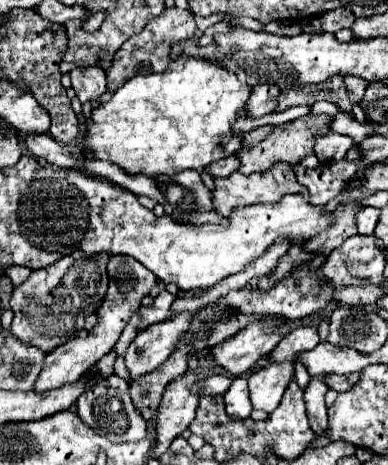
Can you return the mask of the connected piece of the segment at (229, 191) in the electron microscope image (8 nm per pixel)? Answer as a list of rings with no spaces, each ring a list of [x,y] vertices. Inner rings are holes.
[[[276,163],[272,169],[264,173],[252,173],[252,175],[244,175],[236,171],[228,177],[214,179],[214,185],[216,187],[212,191],[212,205],[214,205],[214,211],[220,213],[222,217],[228,217],[234,207],[246,207],[256,203],[278,203],[286,193],[304,193],[304,197],[308,197],[304,185],[298,183],[296,173],[288,163]]]

